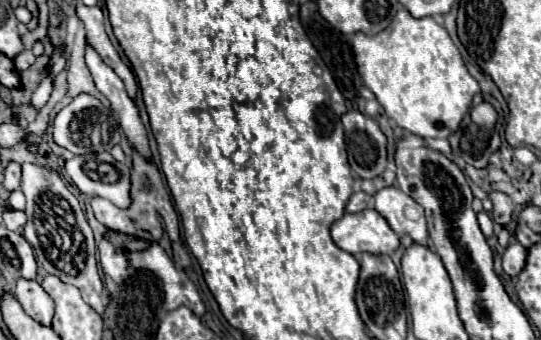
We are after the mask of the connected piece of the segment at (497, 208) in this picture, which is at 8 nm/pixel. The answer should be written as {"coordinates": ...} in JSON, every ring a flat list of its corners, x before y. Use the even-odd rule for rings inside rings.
{"coordinates":[[491,192,489,198,493,200,491,216,497,224,509,224,513,216,513,200,503,192]]}

